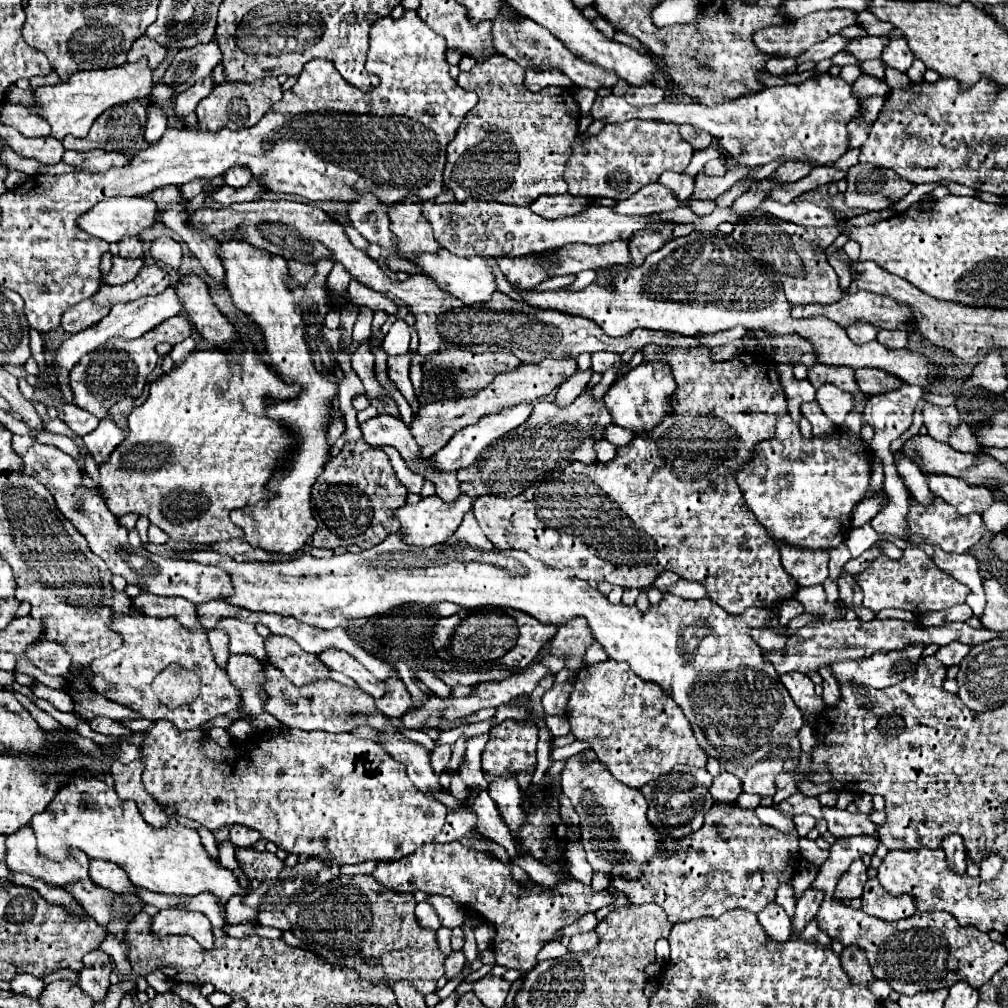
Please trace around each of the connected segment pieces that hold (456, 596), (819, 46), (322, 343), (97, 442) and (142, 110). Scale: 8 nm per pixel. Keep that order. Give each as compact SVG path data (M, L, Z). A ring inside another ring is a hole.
M468 513L464 517L460 529L442 545L434 547L416 547L404 543L402 535L392 535L384 543L362 551L362 553L344 553L344 555L332 555L330 559L316 559L310 553L300 555L298 559L290 563L236 563L228 555L218 555L216 551L186 551L180 559L184 561L196 561L202 565L212 565L222 569L234 587L234 593L226 597L224 601L236 607L244 607L248 611L268 611L268 613L280 613L296 617L308 625L320 627L320 629L336 629L344 625L348 619L360 619L360 617L372 617L386 613L394 607L406 605L406 603L420 603L420 605L434 605L440 601L450 601L460 605L462 609L476 609L476 607L510 607L518 609L534 619L538 619L544 625L566 625L574 617L584 617L588 621L588 627L592 631L594 641L606 651L606 655L614 661L626 661L630 663L632 671L640 679L648 679L658 683L664 691L672 691L674 701L680 705L682 713L690 721L694 735L704 747L704 751L720 761L720 765L738 777L738 747L770 747L768 755L754 763L750 769L746 769L740 775L742 789L746 793L756 793L760 797L772 797L776 793L774 777L780 771L794 771L800 763L800 741L798 731L804 725L802 711L794 705L790 693L780 681L780 675L772 665L768 665L762 657L762 649L748 637L748 629L752 627L770 627L768 617L772 613L780 613L780 623L788 623L792 617L802 615L804 607L796 599L788 599L782 603L782 607L776 609L746 609L740 615L730 615L720 605L704 599L678 599L670 593L664 593L662 601L658 605L650 605L646 613L640 613L636 605L628 607L624 603L614 605L610 603L600 591L592 589L582 579L566 577L562 571L548 567L540 563L538 559L532 559L524 551L496 551L486 549L490 547L484 539L482 529L476 525L474 513ZM736 711L750 711L750 721L738 715L738 729L736 725Z
M832 35L832 37L828 37L826 41L812 45L812 49L808 49L808 53L804 53L804 57L798 57L796 61L798 61L798 63L804 63L804 61L816 61L816 63L818 63L818 61L822 61L822 59L830 59L830 57L834 57L836 53L844 51L848 43L850 43L850 41L848 41L846 37L842 37L842 35Z
M246 239L220 243L218 257L226 269L224 285L230 291L234 305L248 313L248 317L252 317L256 327L264 333L270 363L286 383L302 385L302 393L296 399L272 403L268 407L268 417L290 425L298 439L298 447L292 459L286 463L288 467L276 471L272 485L268 485L276 497L234 509L230 519L242 527L244 541L252 547L294 555L296 551L304 549L306 539L316 531L316 521L310 507L310 489L316 477L322 473L330 451L324 423L328 419L330 405L336 403L338 389L330 375L338 375L338 381L342 379L342 371L336 363L336 349L342 329L334 331L324 325L324 317L332 309L326 293L326 277L334 263L318 261L316 275L302 287L290 277L284 257L270 255L268 251L250 245Z
M102 419L98 429L94 429L92 433L88 433L88 437L84 437L84 445L88 449L88 453L92 455L92 459L96 461L96 465L102 465L110 459L110 453L128 437L126 429L116 427L114 421L110 419Z
M130 101L118 107L110 107L104 111L92 125L88 137L84 139L64 139L64 149L72 151L90 151L90 149L104 149L104 151L118 151L118 153L136 153L144 149L148 143L144 139L144 127L146 127L146 107L140 101Z

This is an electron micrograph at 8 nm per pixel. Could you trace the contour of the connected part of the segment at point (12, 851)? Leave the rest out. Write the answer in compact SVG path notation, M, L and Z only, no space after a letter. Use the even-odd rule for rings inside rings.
M24 825L20 831L10 835L6 839L6 867L40 877L54 887L64 887L70 881L88 877L90 859L80 853L80 849L72 849L64 861L54 861L40 855L30 845L36 845L36 837L30 825Z

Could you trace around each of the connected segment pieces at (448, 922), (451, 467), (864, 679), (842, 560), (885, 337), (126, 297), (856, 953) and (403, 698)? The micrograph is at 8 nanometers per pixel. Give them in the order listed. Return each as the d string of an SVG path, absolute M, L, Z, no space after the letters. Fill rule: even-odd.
M432 895L432 897L428 897L428 901L430 901L430 903L434 905L434 909L438 911L440 921L442 921L444 927L448 927L448 929L462 927L464 917L466 917L466 911L464 911L462 905L456 905L452 899L440 897L440 895Z
M520 403L520 405L514 405L510 409L502 409L498 413L484 415L476 425L460 429L460 433L456 433L456 437L452 437L452 441L448 441L448 445L444 449L440 449L430 461L436 461L438 471L458 471L460 467L470 467L472 461L476 461L476 457L480 455L482 449L486 449L494 439L500 439L502 435L520 427L530 417L532 409L534 409L532 403Z
M922 643L906 645L900 651L874 653L870 657L856 661L840 661L832 665L832 671L840 685L850 683L850 685L886 689L910 677L916 671L916 663L920 661L922 651L924 651Z
M844 543L829 551L829 579L836 580L840 575L844 565L852 558L848 548Z
M880 329L876 341L880 341L882 345L886 345L888 349L906 349L908 335L906 335L906 331L900 331L900 329L892 329L892 331Z
M144 265L134 281L124 285L102 285L98 293L92 297L98 305L112 307L116 303L134 301L146 295L158 295L166 287L170 287L170 275L166 267L160 265Z
M858 945L844 947L844 951L840 953L840 965L842 965L842 969L846 971L846 975L850 977L852 983L870 985L874 981L866 953Z
M388 679L388 685L392 685L392 693L388 697L382 697L380 701L376 701L376 705L386 717L398 717L400 719L404 713L410 711L412 697L400 679Z

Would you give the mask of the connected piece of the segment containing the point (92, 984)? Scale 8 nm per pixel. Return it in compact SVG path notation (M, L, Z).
M96 949L84 955L84 969L78 975L78 983L84 993L92 995L94 1001L102 1001L110 987L112 959L104 951Z

